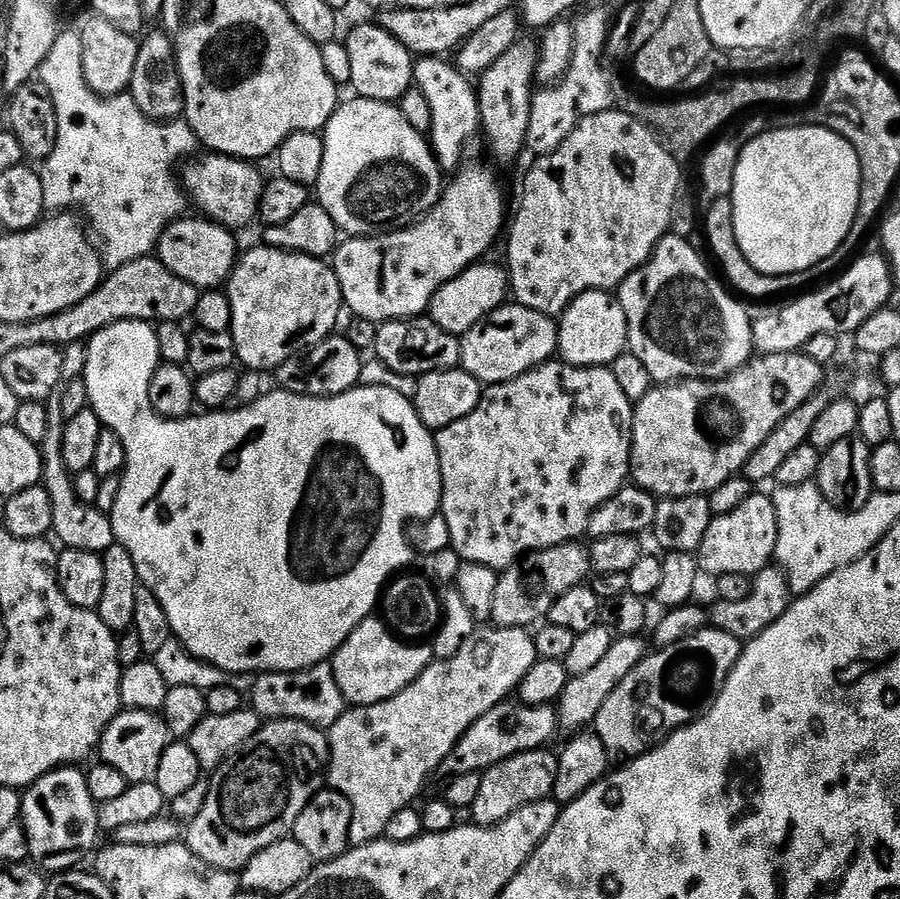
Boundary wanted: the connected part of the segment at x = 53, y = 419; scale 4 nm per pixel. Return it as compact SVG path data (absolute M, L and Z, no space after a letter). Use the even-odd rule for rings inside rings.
M63 387L55 388L48 396L46 401L48 405L48 417L50 418L50 428L46 430L46 436L42 445L44 454L44 478L42 486L50 494L50 506L54 506L54 522L52 523L52 532L61 540L64 548L73 548L74 550L86 550L87 552L99 552L101 554L107 550L111 544L116 543L116 535L112 529L112 522L107 512L99 512L95 506L82 502L76 493L76 481L73 473L66 470L66 462L62 462L62 434L64 433L64 415L60 407L62 406Z

